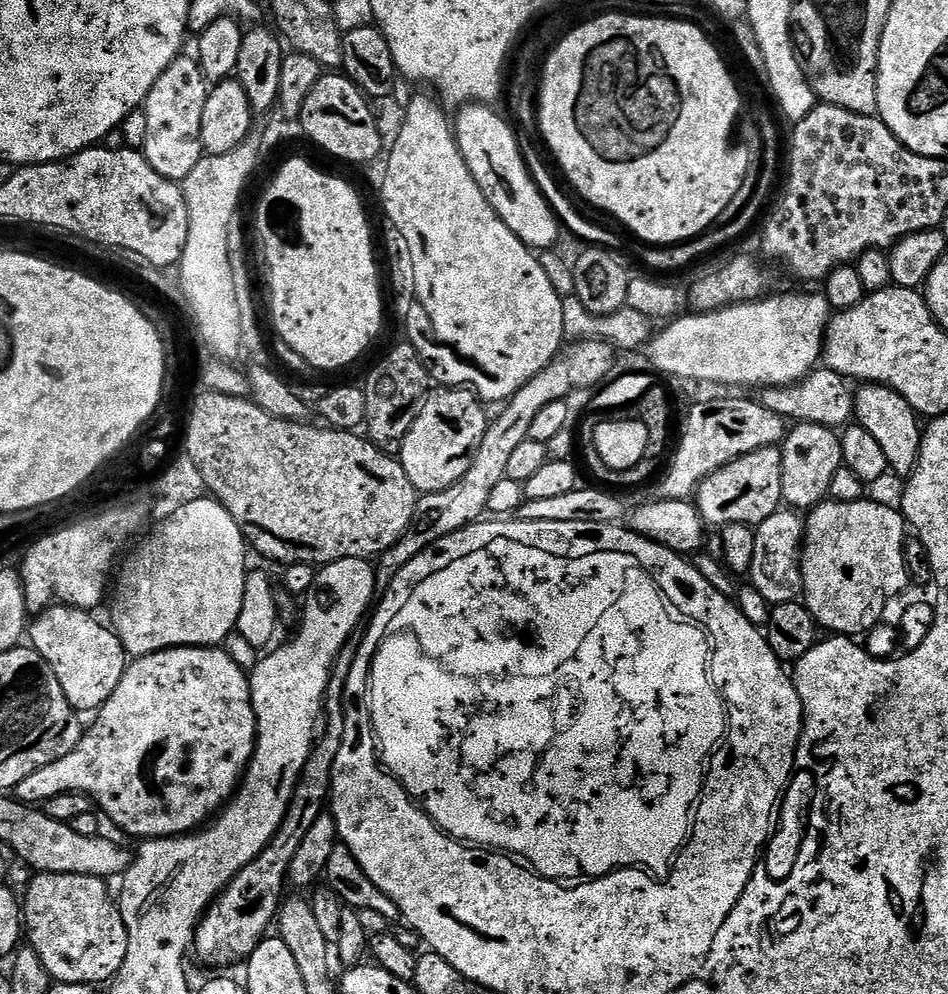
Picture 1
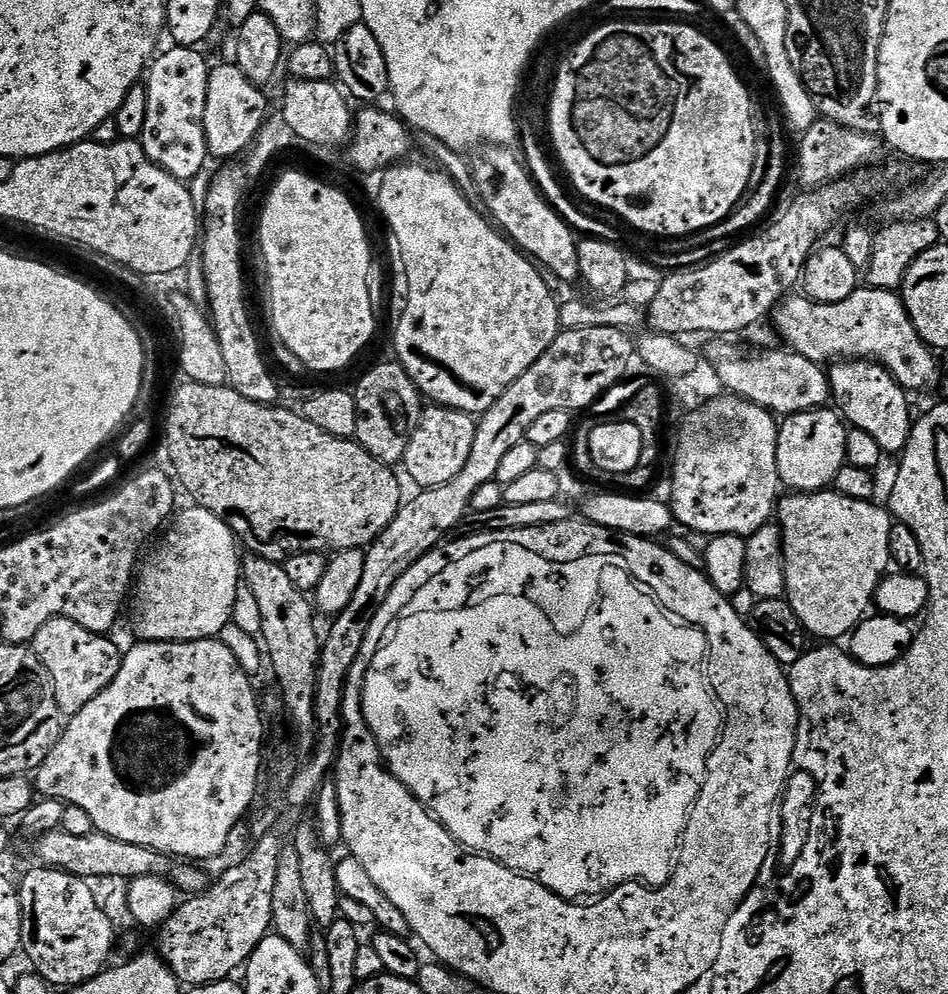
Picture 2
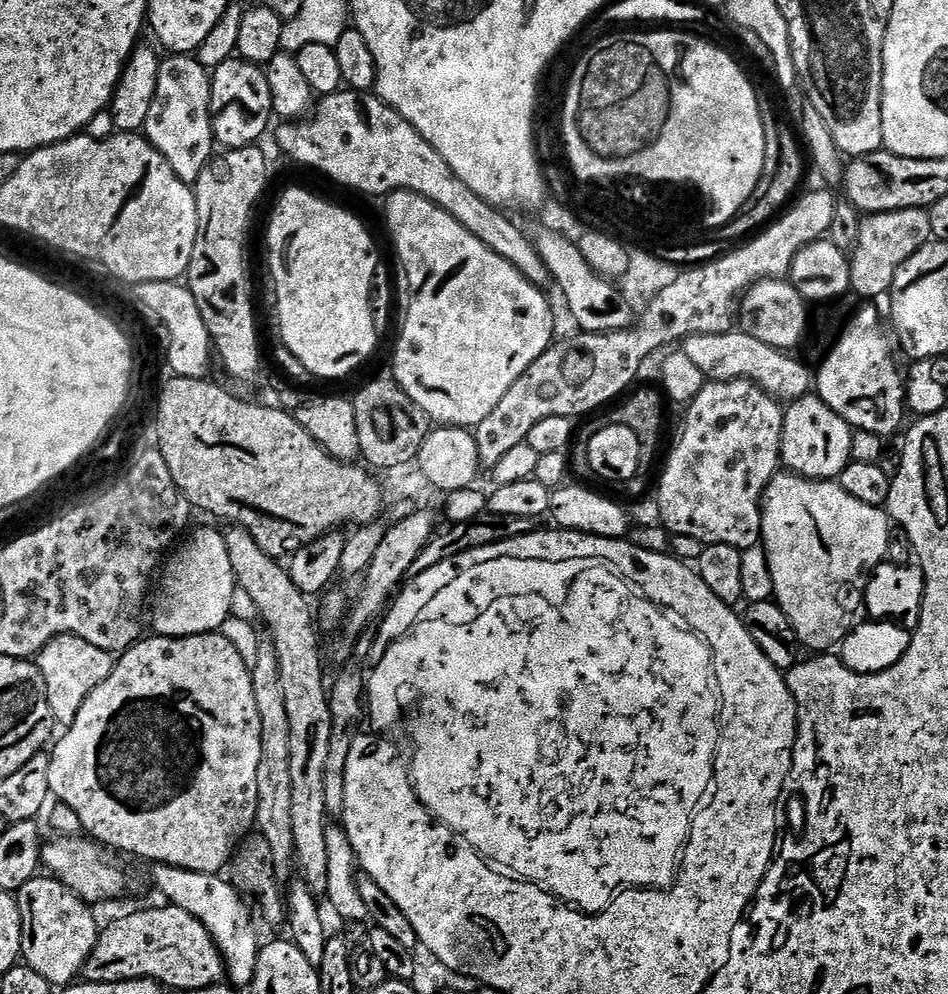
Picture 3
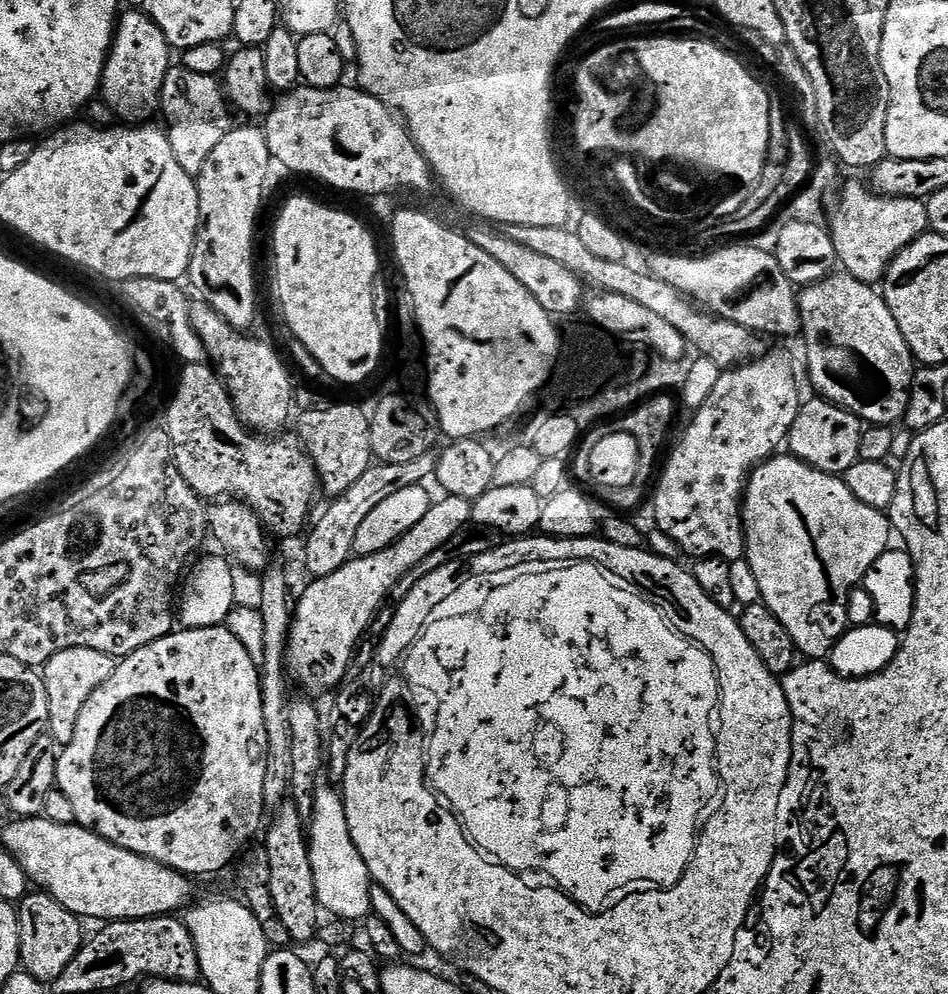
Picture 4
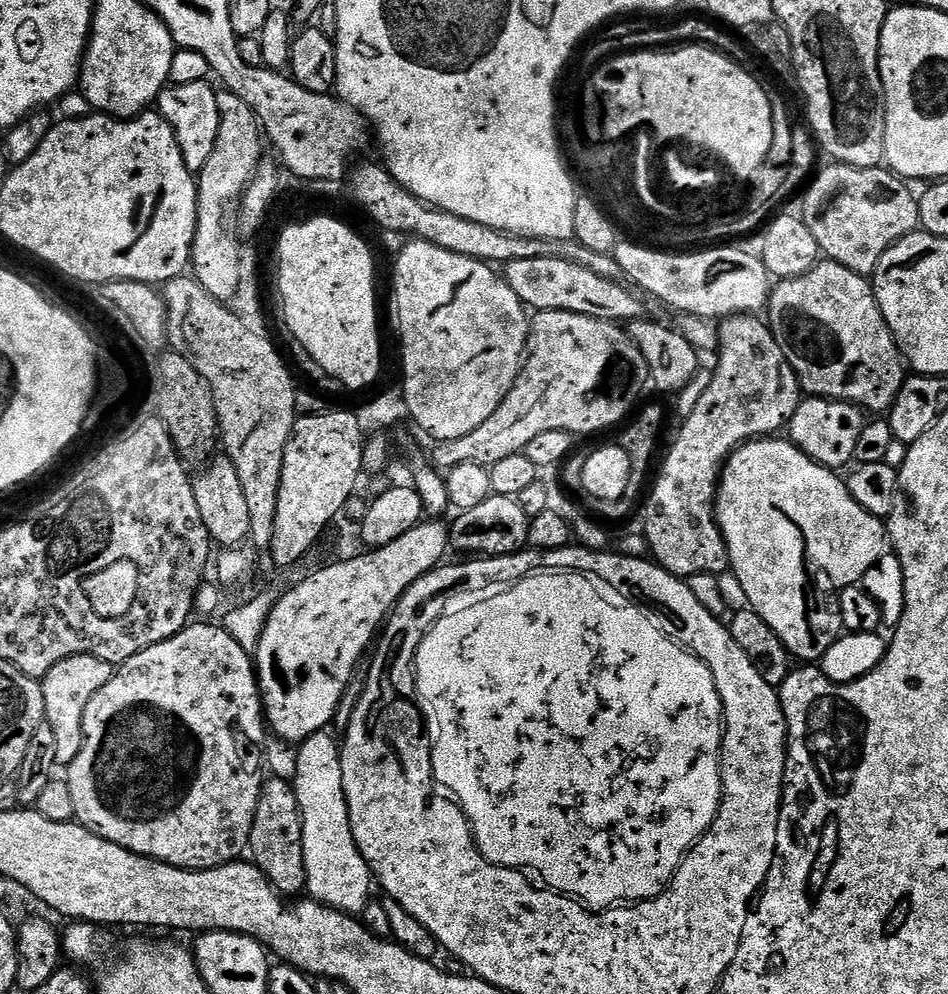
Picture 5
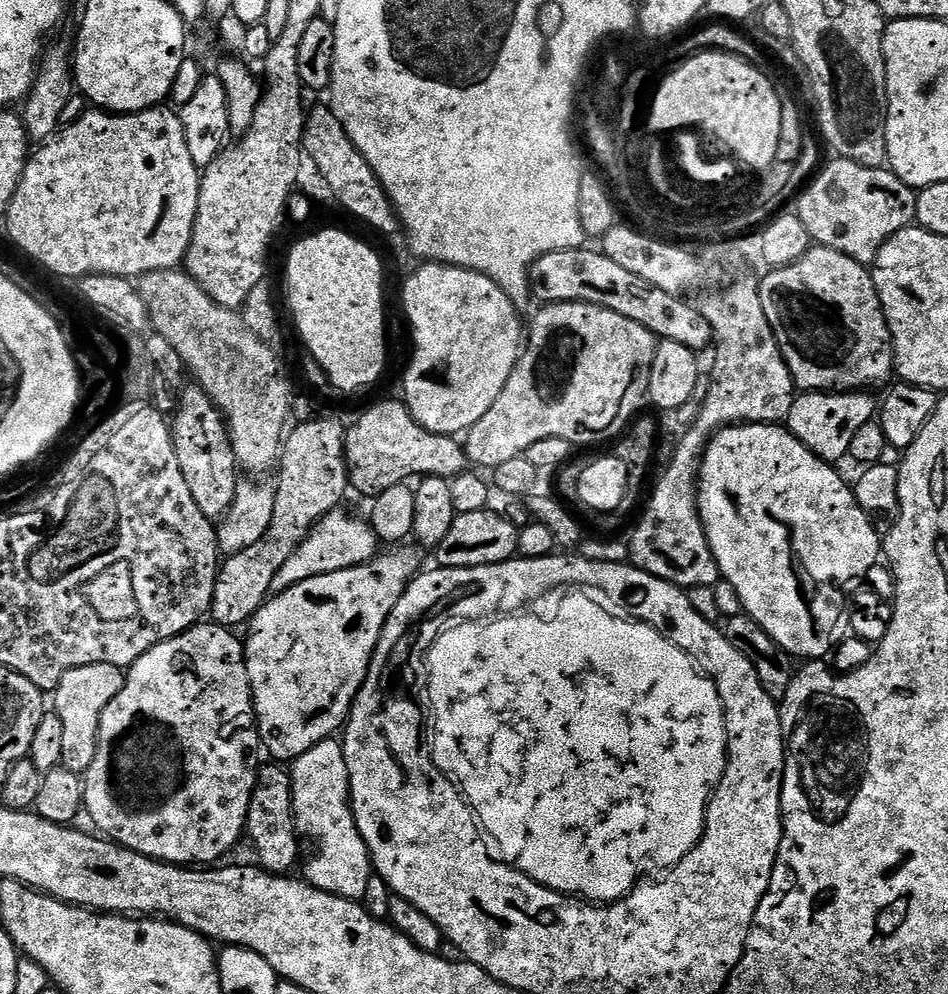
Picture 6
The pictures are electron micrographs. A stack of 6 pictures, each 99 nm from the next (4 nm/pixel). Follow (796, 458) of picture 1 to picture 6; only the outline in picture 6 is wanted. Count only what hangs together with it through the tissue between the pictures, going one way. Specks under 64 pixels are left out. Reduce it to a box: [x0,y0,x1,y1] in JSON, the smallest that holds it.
[786,390,878,462]

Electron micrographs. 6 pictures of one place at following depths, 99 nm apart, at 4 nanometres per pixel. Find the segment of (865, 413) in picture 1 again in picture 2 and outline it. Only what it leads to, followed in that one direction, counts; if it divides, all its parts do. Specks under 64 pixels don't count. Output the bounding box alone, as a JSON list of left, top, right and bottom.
[828,360,914,454]

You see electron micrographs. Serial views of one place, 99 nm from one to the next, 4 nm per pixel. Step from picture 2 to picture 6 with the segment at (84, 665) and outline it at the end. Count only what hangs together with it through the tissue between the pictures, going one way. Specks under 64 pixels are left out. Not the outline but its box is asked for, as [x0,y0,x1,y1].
[51,662,125,777]

